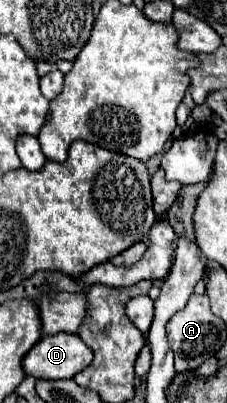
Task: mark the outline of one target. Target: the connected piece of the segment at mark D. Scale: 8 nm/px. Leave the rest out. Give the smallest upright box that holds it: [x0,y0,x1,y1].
[23,333,93,379]

